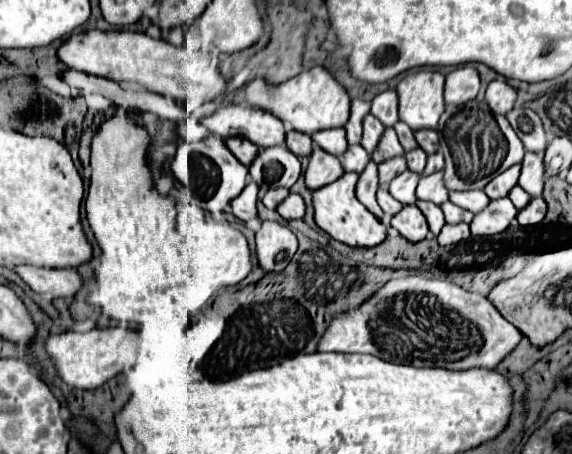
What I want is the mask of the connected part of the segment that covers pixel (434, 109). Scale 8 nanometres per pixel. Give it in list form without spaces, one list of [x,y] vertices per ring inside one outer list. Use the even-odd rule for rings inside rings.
[[[417,71],[401,79],[397,85],[399,119],[413,131],[437,129],[443,105],[443,81],[439,71]]]

